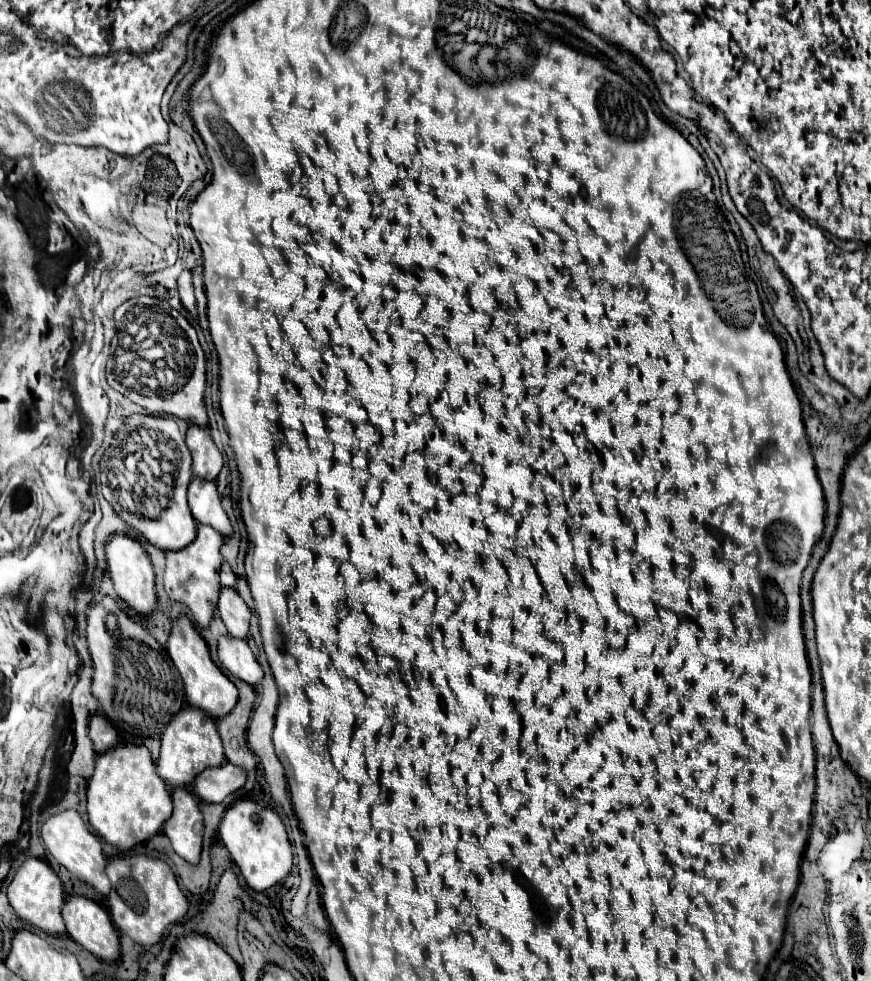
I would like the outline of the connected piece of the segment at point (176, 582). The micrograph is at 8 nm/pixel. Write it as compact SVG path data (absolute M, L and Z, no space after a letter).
M197 524L195 540L183 550L167 550L167 568L165 568L165 592L171 600L185 604L193 612L193 622L197 628L209 626L209 620L215 614L217 598L219 598L219 576L217 570L221 566L219 548L223 544L223 536L217 534L211 526Z

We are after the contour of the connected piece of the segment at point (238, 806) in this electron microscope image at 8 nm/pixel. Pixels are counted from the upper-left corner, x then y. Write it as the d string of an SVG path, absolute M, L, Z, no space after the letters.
M241 798L233 806L229 806L219 826L219 836L227 846L233 862L239 866L245 882L253 890L261 892L271 888L273 884L281 882L293 866L293 854L291 854L291 844L285 824L281 822L275 810L265 808L255 800Z

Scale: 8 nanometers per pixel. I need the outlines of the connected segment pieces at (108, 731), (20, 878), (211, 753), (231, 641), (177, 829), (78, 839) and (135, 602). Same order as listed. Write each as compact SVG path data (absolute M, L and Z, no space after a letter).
M99 714L89 718L89 736L95 744L97 754L107 752L109 748L113 748L117 744L117 730L113 728L113 724L107 718L103 718Z
M27 858L19 866L11 884L7 886L7 896L9 896L9 902L15 910L15 914L23 922L29 922L31 926L37 926L39 930L43 930L47 934L65 934L65 924L61 920L61 906L65 902L63 886L61 886L59 876L53 872L53 868L45 860Z
M187 706L185 710L181 710L181 714L173 716L173 722L169 722L161 736L161 756L157 760L157 774L165 782L173 786L189 786L201 770L209 766L221 766L223 762L225 754L215 718L193 706Z
M221 636L219 638L219 646L217 646L217 654L221 664L235 676L245 680L251 686L257 686L263 678L263 670L253 654L253 650L249 648L247 640L243 638L233 638L233 636Z
M187 788L173 790L173 814L163 826L163 834L169 836L173 850L191 864L199 862L203 818L199 800Z
M63 810L53 814L41 828L41 838L47 846L47 850L53 854L53 858L65 866L71 874L75 874L79 880L91 884L99 894L109 894L111 882L105 876L105 864L107 858L103 856L101 850L101 840L89 832L89 828L83 824L83 818L79 816L77 810Z
M113 534L105 544L105 554L107 554L107 570L115 584L119 598L123 598L139 614L145 614L145 616L151 614L157 606L155 572L153 572L153 566L149 562L149 556L145 554L143 546L127 534Z

